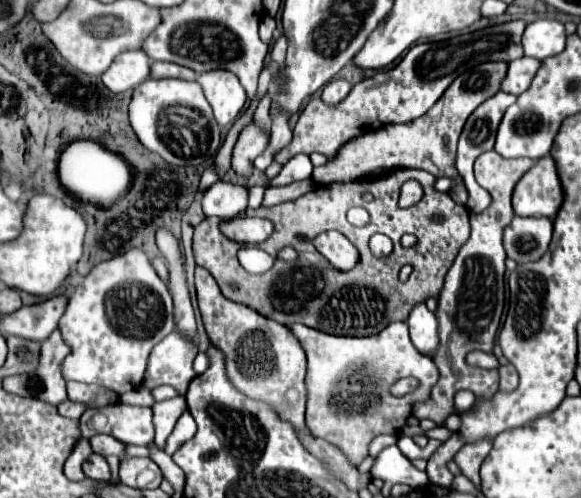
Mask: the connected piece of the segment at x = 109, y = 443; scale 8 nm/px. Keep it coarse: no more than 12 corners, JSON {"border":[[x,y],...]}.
{"border":[[93,436],[91,448],[101,456],[125,456],[125,444],[113,436]]}

